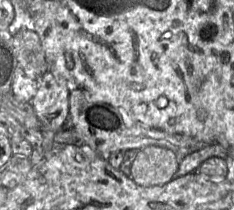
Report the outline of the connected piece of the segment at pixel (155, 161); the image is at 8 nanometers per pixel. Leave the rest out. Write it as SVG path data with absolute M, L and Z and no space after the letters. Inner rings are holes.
M159 146L138 150L131 165L131 179L140 186L158 186L168 183L178 169L179 157Z

